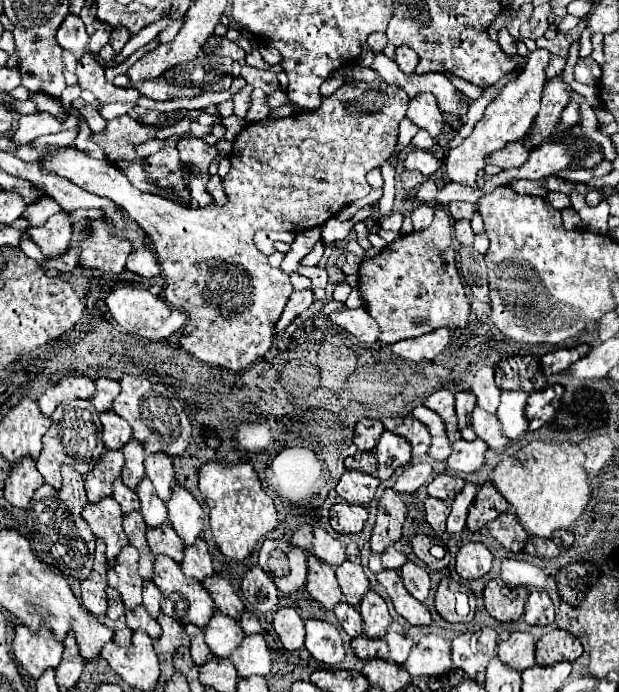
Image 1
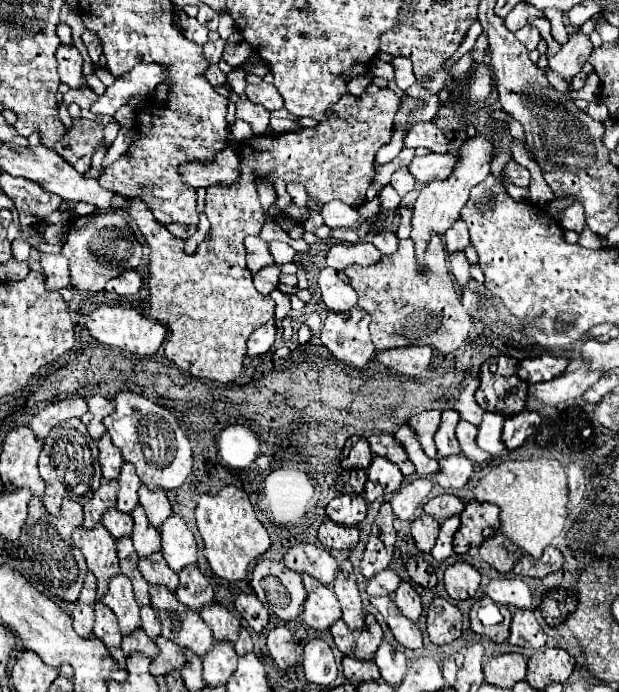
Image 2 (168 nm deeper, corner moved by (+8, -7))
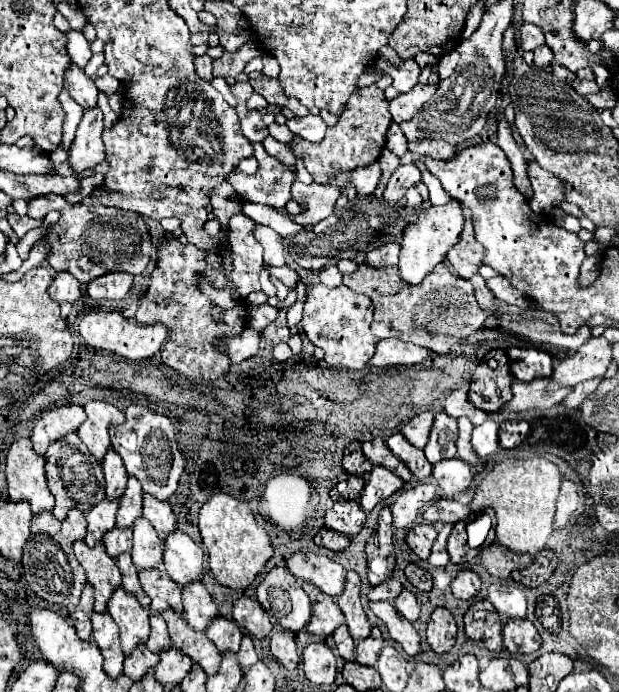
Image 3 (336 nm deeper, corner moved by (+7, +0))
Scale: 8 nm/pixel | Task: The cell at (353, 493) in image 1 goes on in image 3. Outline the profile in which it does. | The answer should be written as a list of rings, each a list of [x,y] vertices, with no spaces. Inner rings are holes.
[[[337,500],[333,508],[325,514],[325,526],[345,536],[355,536],[361,532],[365,522],[365,512],[355,500]]]

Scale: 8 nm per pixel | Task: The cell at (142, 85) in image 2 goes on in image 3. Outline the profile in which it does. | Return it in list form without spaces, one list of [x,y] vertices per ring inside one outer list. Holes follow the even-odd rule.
[[[89,108],[77,128],[73,146],[69,148],[69,164],[75,174],[87,168],[95,168],[105,160],[105,146],[101,140],[103,132],[103,112],[99,108]]]

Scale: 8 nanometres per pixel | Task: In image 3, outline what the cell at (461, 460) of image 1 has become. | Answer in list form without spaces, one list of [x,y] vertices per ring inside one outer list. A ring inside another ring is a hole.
[[[453,458],[453,460],[445,460],[445,462],[437,462],[433,466],[433,478],[437,480],[439,488],[449,498],[453,498],[455,494],[461,494],[469,488],[473,474],[471,474],[467,462]]]

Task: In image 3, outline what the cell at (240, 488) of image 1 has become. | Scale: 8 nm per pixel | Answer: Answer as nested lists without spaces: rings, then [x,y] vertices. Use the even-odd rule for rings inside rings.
[[[217,494],[201,506],[199,512],[201,542],[209,554],[209,568],[219,584],[231,590],[245,590],[251,586],[267,560],[273,556],[273,546],[267,532],[255,522],[249,504],[229,494]]]

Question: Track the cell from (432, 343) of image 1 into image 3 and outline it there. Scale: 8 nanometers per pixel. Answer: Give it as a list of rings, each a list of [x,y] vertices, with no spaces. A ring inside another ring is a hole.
[[[379,340],[377,352],[369,360],[371,366],[375,368],[387,368],[387,366],[397,366],[397,364],[419,364],[429,356],[429,350],[401,342],[401,340]]]

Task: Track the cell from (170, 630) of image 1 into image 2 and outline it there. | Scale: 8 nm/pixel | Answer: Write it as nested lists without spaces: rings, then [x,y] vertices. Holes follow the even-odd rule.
[[[162,635],[156,639],[156,645],[158,645],[160,653],[158,653],[156,659],[152,659],[152,665],[150,665],[150,673],[152,675],[166,675],[172,669],[182,669],[186,657],[184,657],[180,645],[168,641]]]

